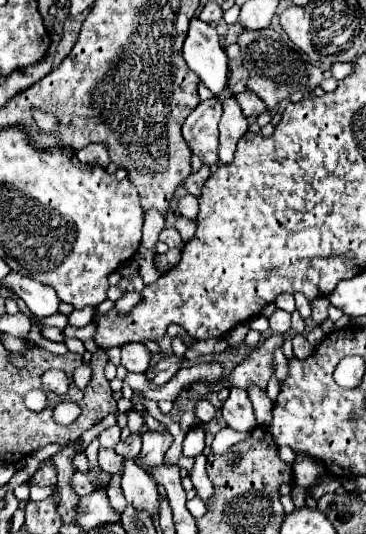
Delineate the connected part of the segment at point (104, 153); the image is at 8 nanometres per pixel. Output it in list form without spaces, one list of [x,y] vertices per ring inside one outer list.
[[[90,143],[90,145],[86,145],[84,149],[80,149],[76,155],[78,155],[78,159],[80,159],[82,163],[98,163],[98,165],[102,165],[102,167],[106,167],[106,165],[110,163],[110,159],[108,159],[108,149],[106,149],[104,143]]]

